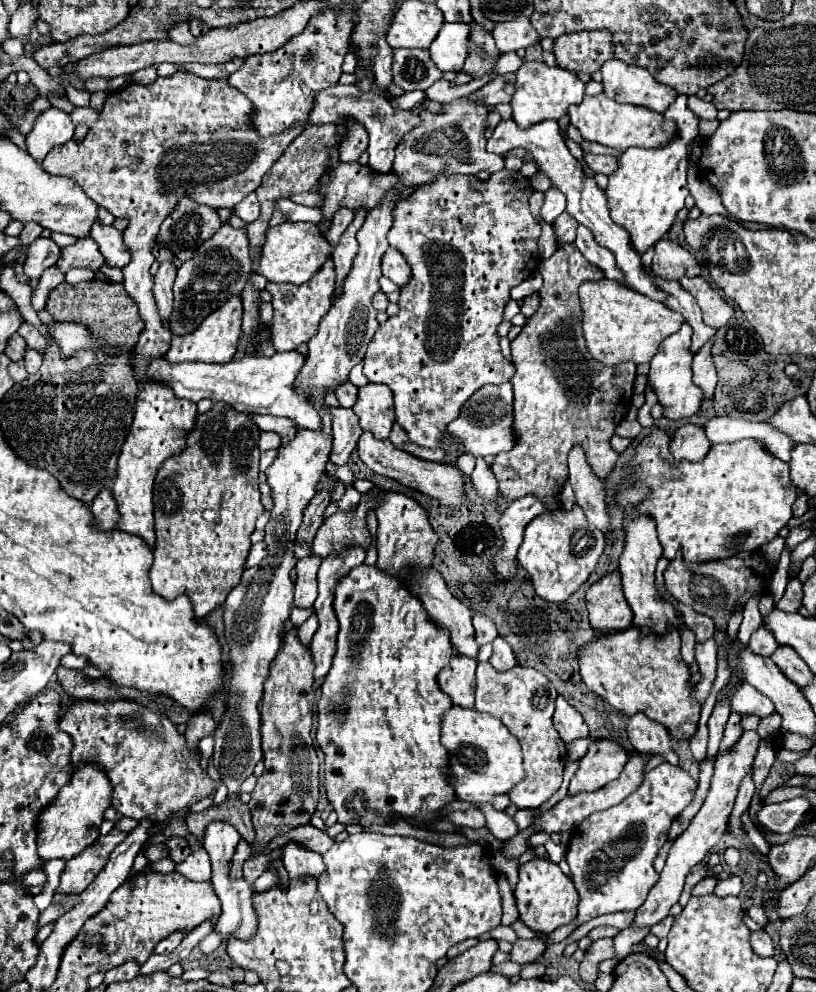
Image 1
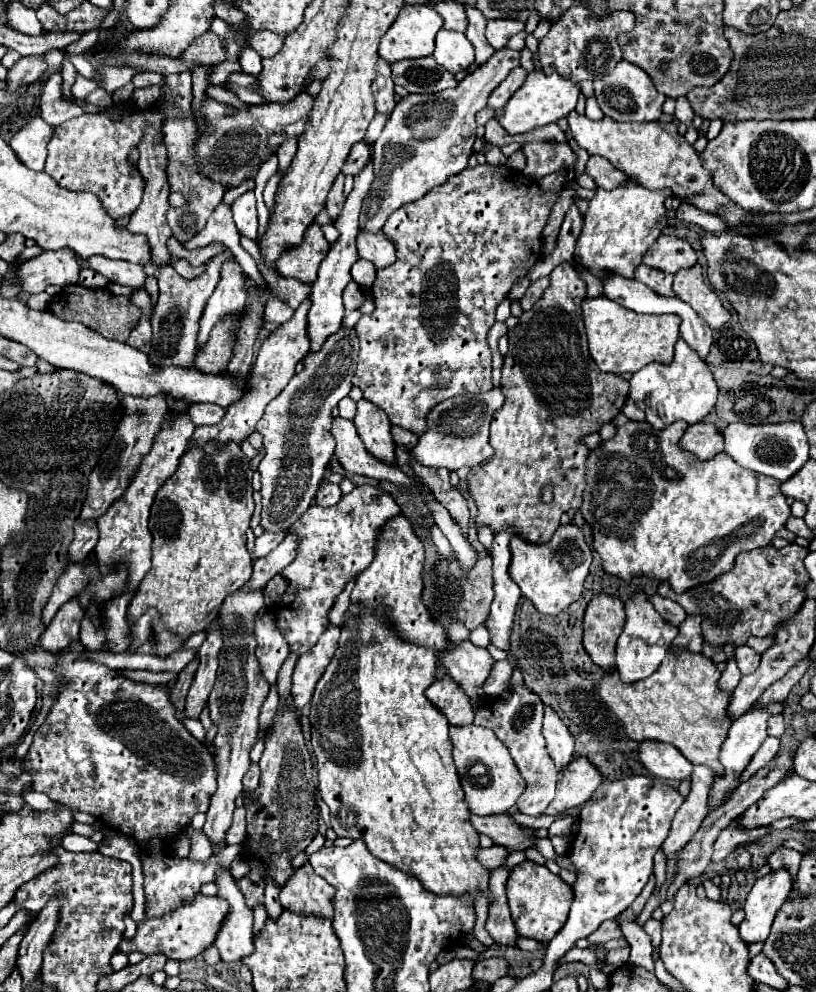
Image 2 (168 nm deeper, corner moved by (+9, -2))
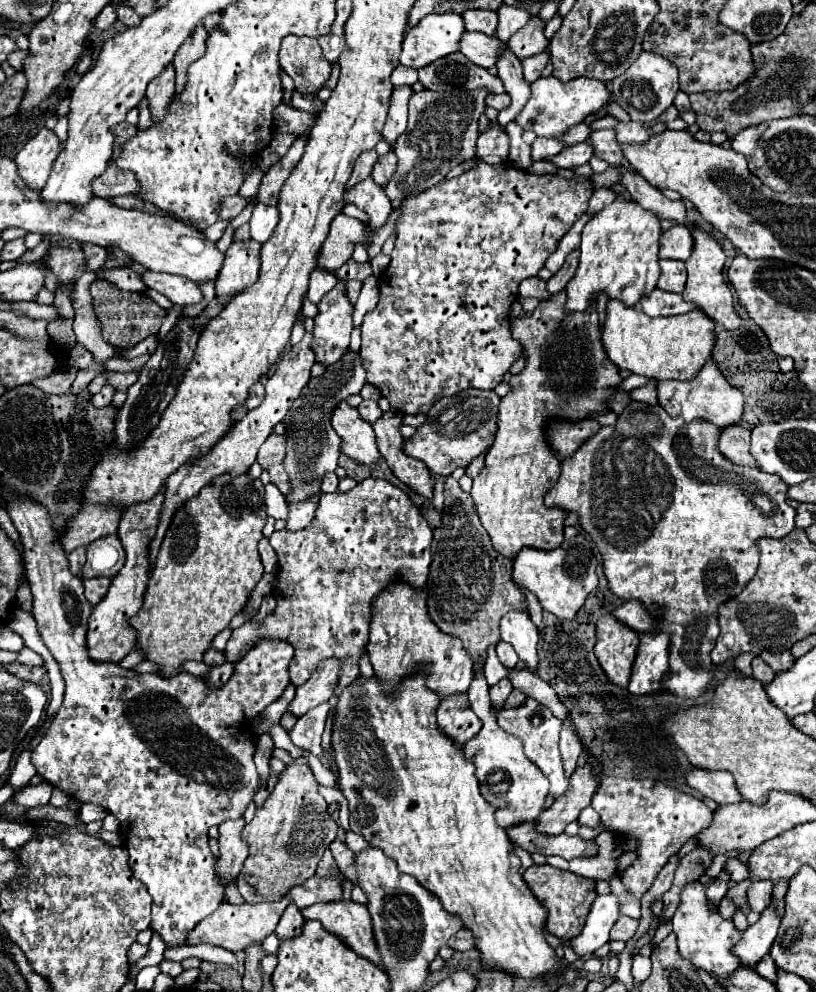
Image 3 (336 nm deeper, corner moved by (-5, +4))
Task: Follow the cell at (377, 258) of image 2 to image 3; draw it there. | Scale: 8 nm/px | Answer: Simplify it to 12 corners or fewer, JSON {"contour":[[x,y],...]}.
{"contour":[[371,177],[347,189],[343,201],[371,217],[383,227],[393,211],[383,187]]}

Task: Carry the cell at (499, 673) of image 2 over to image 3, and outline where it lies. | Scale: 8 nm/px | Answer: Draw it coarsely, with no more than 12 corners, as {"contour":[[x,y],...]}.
{"contour":[[509,679],[491,687],[491,709],[503,709],[513,685]]}

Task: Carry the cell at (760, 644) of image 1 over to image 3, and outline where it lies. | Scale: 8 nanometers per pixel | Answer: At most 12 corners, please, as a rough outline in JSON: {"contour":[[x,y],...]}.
{"contour":[[759,657],[753,659],[753,679],[769,685],[773,669]]}

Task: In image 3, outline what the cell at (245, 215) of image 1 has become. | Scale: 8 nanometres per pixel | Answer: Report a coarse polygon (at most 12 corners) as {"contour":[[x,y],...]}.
{"contour":[[257,203],[251,237],[265,243],[279,223],[277,207]]}

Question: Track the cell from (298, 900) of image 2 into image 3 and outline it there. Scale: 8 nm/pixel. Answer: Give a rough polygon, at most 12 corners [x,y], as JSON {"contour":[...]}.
{"contour":[[355,901],[315,903],[319,921],[357,955],[385,967],[371,915]]}

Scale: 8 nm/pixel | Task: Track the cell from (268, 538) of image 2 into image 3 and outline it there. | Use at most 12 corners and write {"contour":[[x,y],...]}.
{"contour":[[319,495],[289,503],[287,529],[307,527],[319,507]]}

